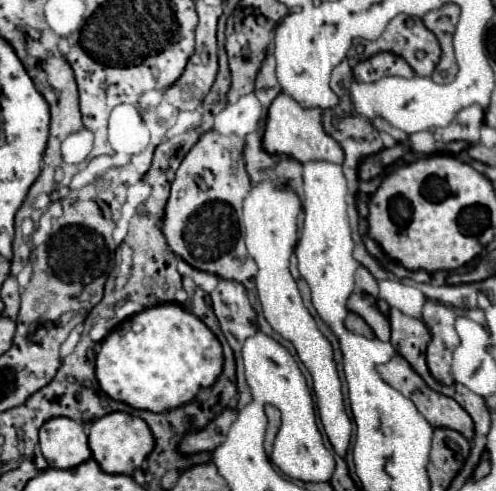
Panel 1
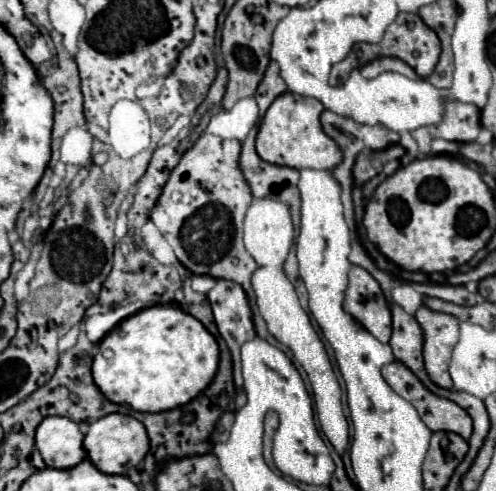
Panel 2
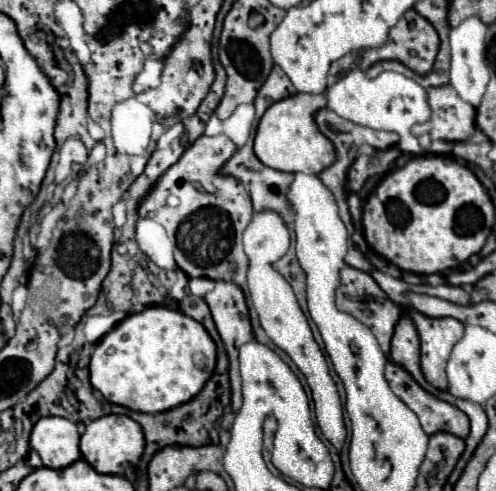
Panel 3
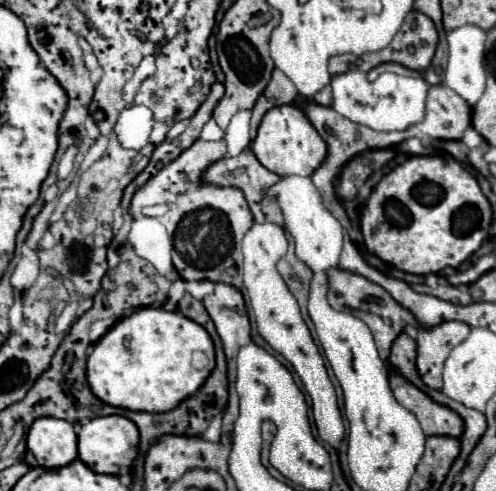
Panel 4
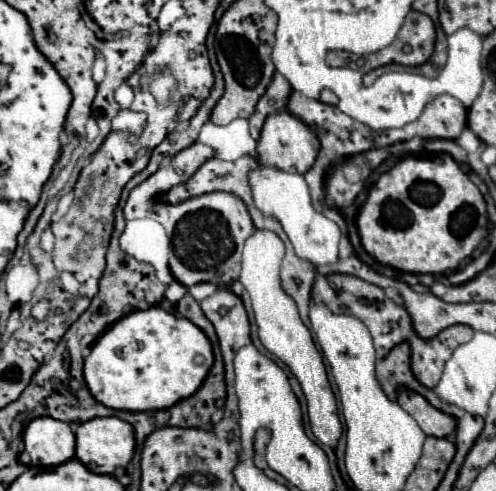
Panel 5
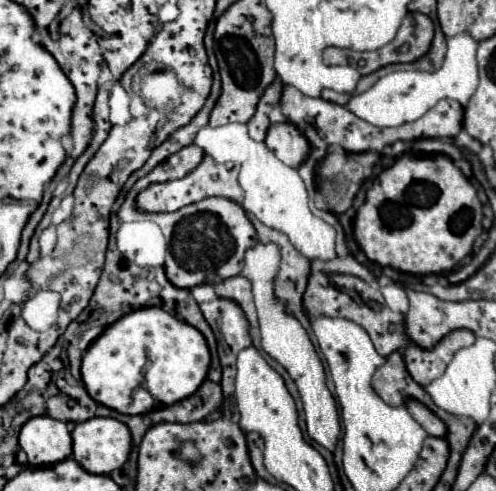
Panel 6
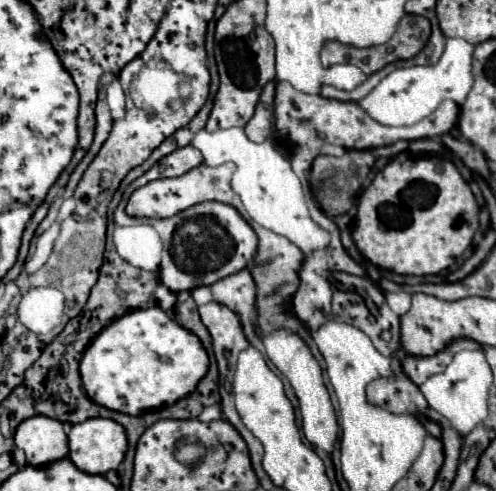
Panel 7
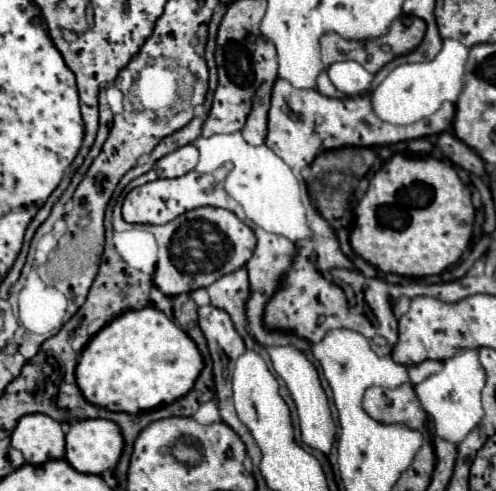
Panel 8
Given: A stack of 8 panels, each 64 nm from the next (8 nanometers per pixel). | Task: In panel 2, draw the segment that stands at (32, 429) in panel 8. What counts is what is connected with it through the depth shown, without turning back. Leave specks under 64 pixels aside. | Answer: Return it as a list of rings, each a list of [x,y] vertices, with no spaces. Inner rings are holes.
[[[48,416],[36,430],[36,448],[40,450],[48,468],[74,468],[86,458],[86,450],[82,446],[84,434],[80,432],[78,424],[64,416]]]

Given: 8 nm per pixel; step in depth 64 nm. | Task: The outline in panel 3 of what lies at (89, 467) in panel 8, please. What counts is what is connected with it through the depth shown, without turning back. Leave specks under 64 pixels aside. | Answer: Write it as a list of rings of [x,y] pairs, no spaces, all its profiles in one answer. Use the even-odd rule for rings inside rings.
[[[116,414],[92,420],[80,438],[82,458],[100,474],[124,474],[128,466],[136,466],[144,452],[144,444],[146,442],[142,426],[134,422],[130,416],[116,416]]]

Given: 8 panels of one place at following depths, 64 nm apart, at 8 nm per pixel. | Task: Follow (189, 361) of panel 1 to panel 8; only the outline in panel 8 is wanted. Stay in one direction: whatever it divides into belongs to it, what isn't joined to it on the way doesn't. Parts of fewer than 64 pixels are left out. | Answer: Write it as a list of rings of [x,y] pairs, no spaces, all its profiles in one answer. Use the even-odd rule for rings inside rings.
[[[154,306],[128,310],[104,326],[80,354],[76,380],[90,404],[136,414],[188,394],[204,368],[196,342]]]

